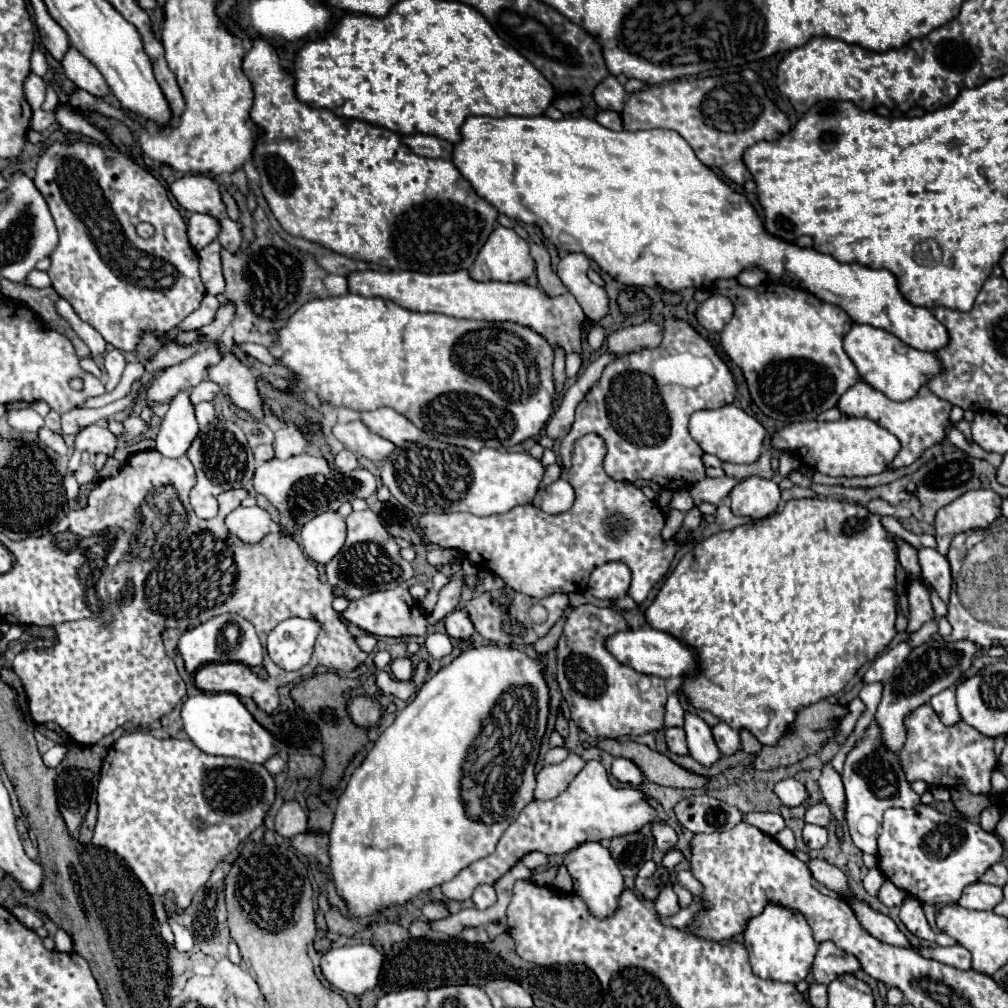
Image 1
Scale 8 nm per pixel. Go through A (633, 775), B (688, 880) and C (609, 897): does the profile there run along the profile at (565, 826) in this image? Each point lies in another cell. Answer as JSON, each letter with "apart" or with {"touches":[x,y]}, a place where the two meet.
{"A":{"touches":[631,786]},"B":"apart","C":{"touches":[585,842]}}

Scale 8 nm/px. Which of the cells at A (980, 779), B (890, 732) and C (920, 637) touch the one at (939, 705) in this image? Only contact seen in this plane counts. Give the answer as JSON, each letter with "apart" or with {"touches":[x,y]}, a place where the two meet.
{"A":{"touches":[939,717]},"B":{"touches":[938,693]},"C":"apart"}

